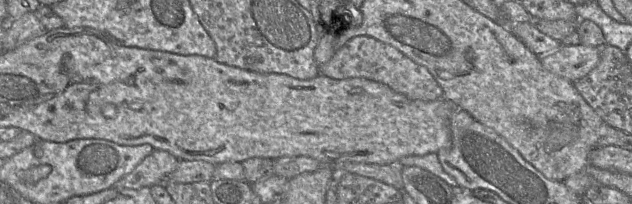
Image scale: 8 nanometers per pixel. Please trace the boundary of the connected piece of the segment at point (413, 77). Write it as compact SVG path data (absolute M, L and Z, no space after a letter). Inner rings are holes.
M355 36L332 58L319 66L320 74L333 79L362 77L389 86L411 100L434 101L444 97L444 92L429 70L414 62L395 47L373 37Z

